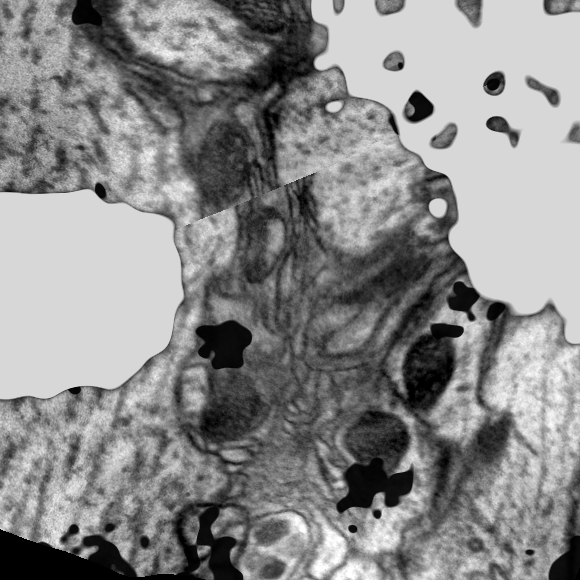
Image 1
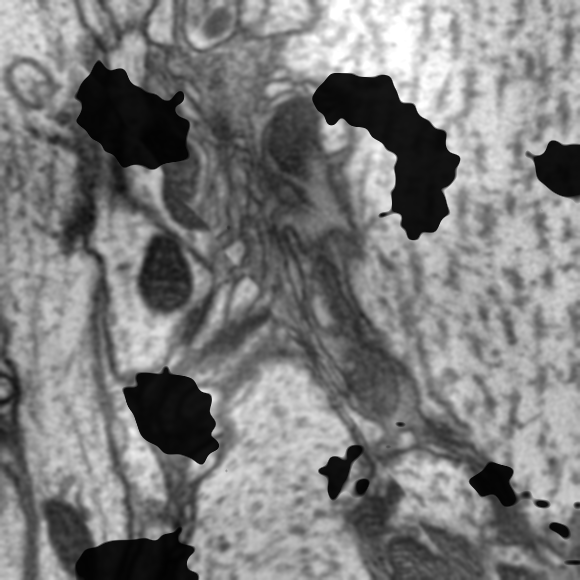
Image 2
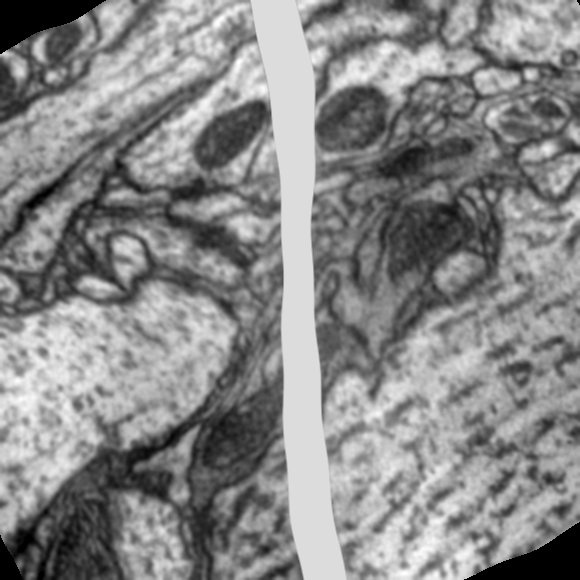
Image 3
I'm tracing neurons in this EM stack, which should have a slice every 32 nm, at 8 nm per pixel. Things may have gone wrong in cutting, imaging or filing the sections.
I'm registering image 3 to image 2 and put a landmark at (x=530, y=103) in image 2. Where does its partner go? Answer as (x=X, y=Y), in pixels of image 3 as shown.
(x=579, y=418)

